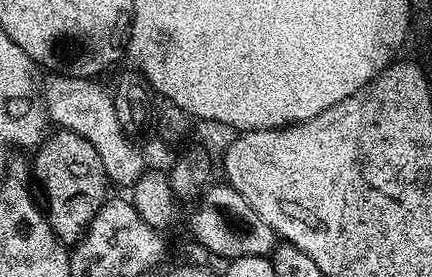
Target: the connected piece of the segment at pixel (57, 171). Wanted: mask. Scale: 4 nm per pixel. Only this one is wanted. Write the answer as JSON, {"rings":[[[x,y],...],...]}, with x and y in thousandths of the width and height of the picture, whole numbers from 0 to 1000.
{"rings":[[[148,466],[127,477],[86,534],[79,596],[109,711],[106,780],[116,823],[148,884],[169,884],[190,859],[213,783],[243,733],[250,650],[231,560],[199,498]]]}

